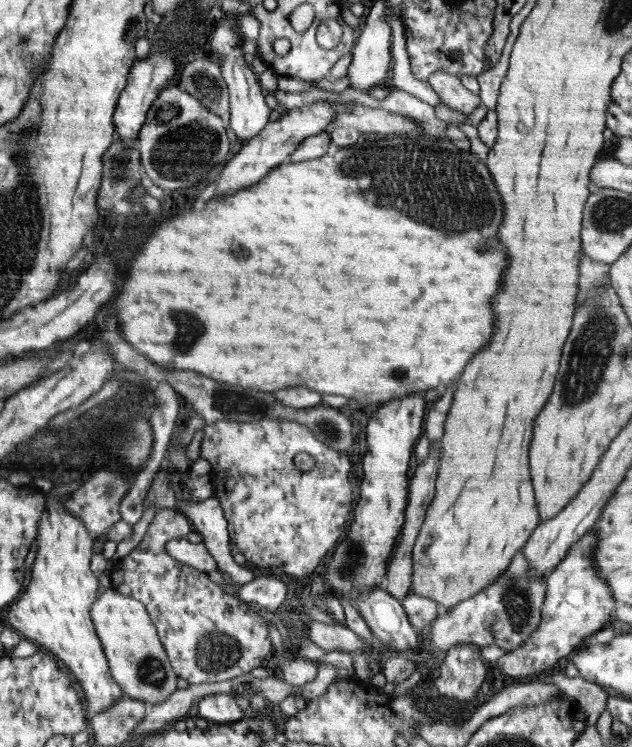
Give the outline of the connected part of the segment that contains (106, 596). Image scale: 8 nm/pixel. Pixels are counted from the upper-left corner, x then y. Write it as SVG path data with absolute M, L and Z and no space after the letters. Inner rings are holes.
M110 586L102 591L90 614L104 646L110 674L125 692L125 697L142 700L152 706L170 699L177 692L179 676L170 665L165 646L158 637L157 626L146 610L145 603L120 594Z

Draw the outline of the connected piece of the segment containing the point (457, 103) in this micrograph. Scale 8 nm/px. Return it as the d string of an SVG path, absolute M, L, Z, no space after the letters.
M446 72L432 74L428 81L430 86L438 93L440 101L456 112L468 116L481 104L479 95L470 92L461 82L461 78Z

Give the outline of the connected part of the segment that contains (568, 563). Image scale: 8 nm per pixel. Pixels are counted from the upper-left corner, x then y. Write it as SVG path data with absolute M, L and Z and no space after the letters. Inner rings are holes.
M592 528L584 535L546 578L546 598L545 604L542 605L542 624L538 625L538 629L534 630L534 634L530 635L526 642L513 651L505 652L504 656L497 660L498 668L502 670L502 674L505 674L506 683L516 682L520 678L530 678L532 674L552 672L560 658L566 658L568 654L576 652L574 646L578 646L586 636L594 634L592 630L602 629L608 620L613 619L611 614L614 611L616 600L612 596L612 590L608 588L608 584L600 578L598 568L596 568L596 560L593 557L598 532Z

